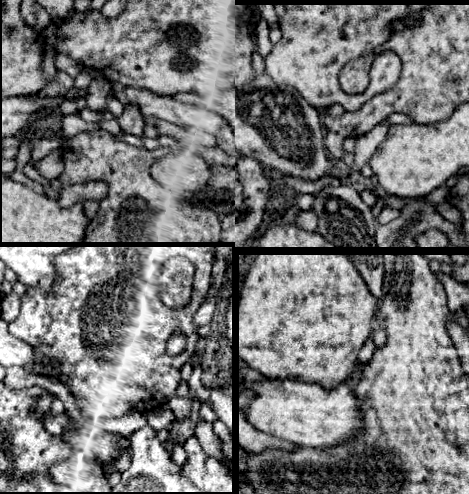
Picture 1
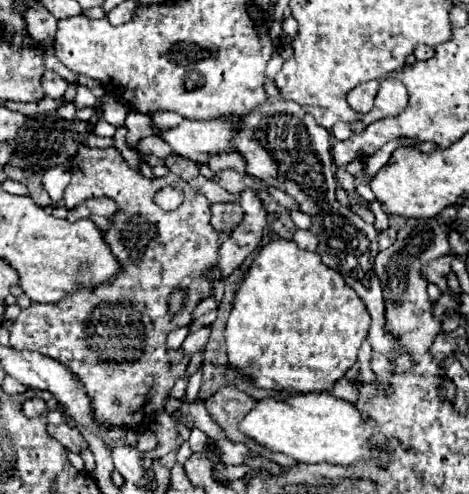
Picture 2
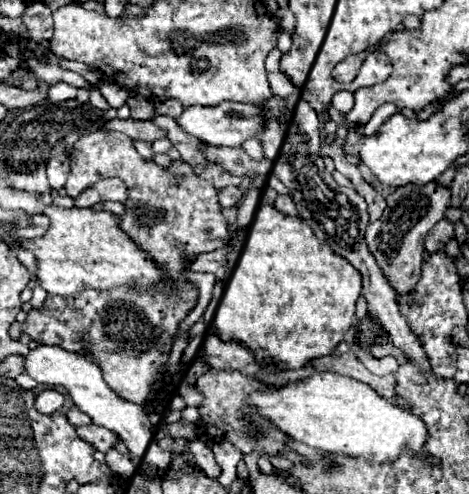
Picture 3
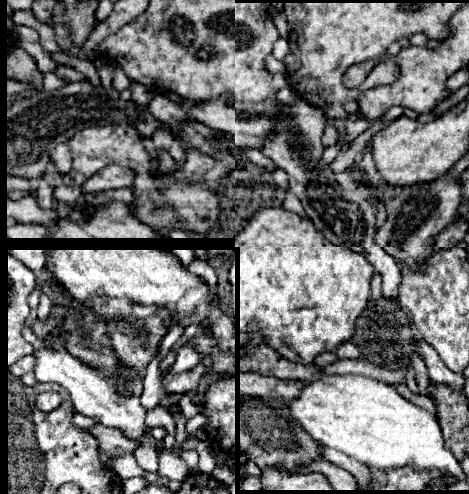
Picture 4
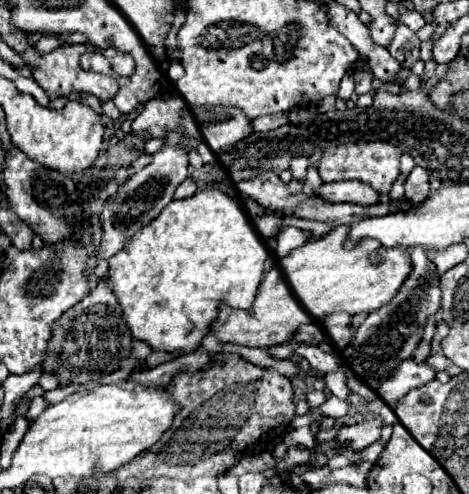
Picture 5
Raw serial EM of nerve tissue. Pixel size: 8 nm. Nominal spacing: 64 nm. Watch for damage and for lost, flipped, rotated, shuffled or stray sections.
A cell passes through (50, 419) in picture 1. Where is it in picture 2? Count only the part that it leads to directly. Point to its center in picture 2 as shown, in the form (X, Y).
(75, 442)

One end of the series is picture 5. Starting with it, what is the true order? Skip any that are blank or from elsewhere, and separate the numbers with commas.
5, 4, 3, 2, 1

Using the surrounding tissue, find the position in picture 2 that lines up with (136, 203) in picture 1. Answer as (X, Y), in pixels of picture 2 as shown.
(138, 223)

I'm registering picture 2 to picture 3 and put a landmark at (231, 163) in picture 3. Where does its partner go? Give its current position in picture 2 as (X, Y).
(224, 183)

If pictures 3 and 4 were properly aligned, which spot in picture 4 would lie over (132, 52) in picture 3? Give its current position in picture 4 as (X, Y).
(134, 41)

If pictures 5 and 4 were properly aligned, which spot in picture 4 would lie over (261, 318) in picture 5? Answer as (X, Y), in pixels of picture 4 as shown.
(228, 331)

